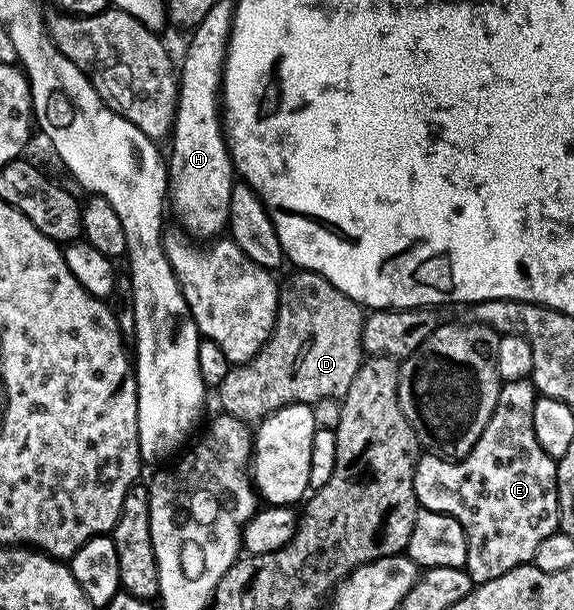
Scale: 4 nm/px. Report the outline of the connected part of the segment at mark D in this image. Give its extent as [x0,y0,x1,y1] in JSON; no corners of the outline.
[217,269,365,424]

